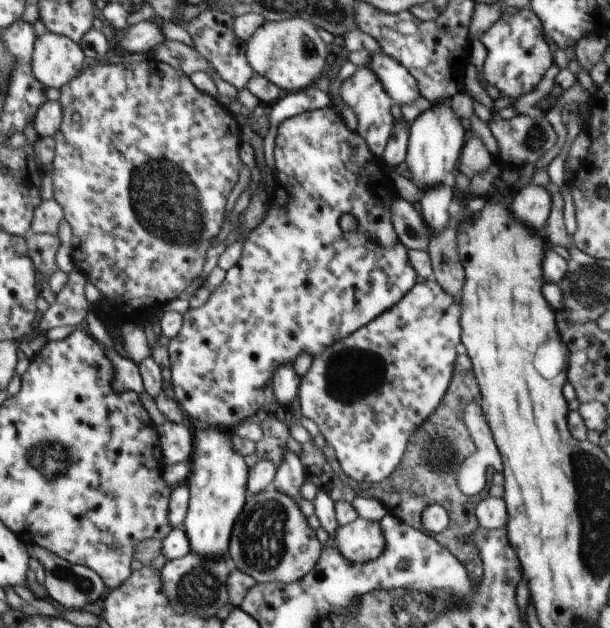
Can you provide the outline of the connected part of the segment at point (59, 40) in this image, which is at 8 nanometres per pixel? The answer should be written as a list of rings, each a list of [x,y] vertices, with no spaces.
[[[47,32],[35,41],[31,71],[47,88],[67,85],[84,70],[84,63],[81,46],[67,36]]]

